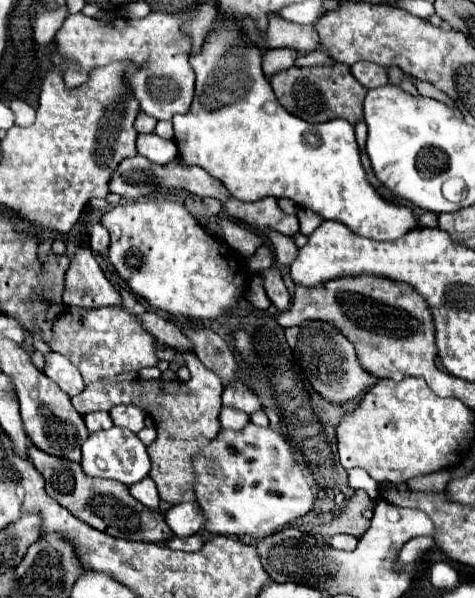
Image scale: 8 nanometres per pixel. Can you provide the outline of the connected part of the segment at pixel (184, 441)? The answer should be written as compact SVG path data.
M131 291L127 293L129 299L123 299L121 305L115 307L101 307L97 311L81 311L79 307L65 309L65 313L53 325L49 347L51 351L68 354L69 360L83 375L87 383L83 389L83 415L91 411L109 411L111 407L123 403L135 405L153 417L157 439L147 447L147 451L151 457L149 477L155 481L159 497L171 505L195 501L191 459L221 429L219 411L223 385L219 377L209 371L191 351L184 354L186 366L191 371L191 379L187 383L163 379L117 381L117 377L125 371L139 371L159 363L155 353L155 339L139 323L139 315L147 311L147 305Z

